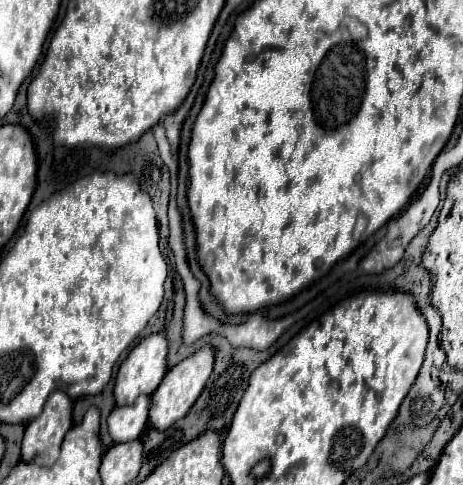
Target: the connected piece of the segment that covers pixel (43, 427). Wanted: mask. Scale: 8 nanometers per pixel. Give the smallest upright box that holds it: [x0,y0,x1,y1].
[21,392,73,464]

